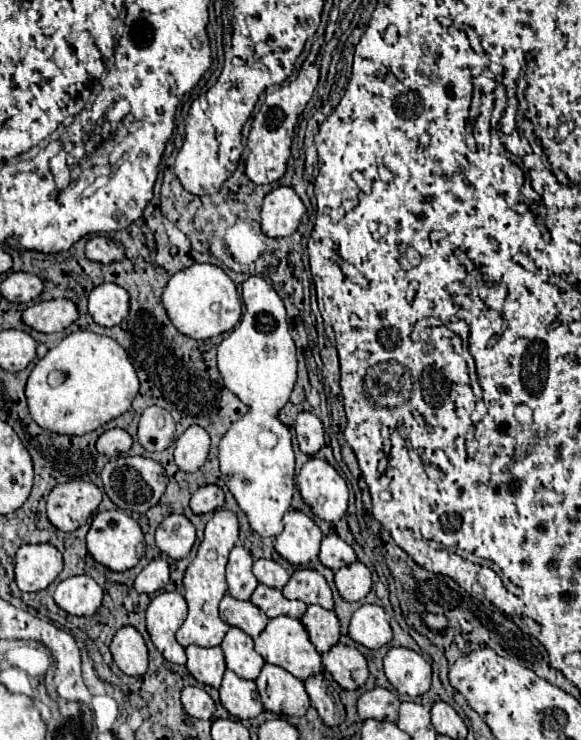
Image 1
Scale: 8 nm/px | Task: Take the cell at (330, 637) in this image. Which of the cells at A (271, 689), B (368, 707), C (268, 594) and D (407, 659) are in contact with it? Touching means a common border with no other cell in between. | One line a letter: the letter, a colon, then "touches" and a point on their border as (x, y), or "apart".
A: apart
B: apart
C: touches (304, 613)
D: apart

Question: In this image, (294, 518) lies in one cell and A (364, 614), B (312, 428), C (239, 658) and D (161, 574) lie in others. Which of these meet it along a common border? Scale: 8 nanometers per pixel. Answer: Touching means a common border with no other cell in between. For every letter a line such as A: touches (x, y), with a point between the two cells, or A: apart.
A: apart
B: apart
C: apart
D: apart

